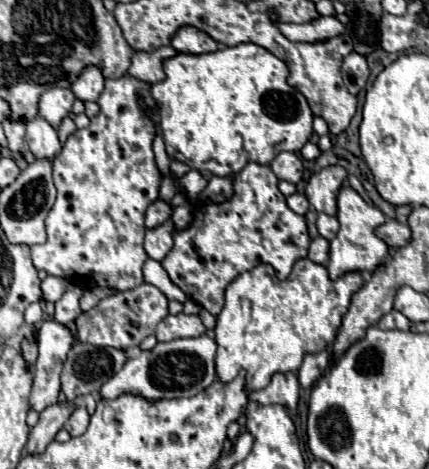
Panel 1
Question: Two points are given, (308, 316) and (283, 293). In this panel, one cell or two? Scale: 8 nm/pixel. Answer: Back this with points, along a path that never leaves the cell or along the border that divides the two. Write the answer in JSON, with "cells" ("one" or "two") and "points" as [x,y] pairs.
{"cells":"one","points":[[310,303]]}

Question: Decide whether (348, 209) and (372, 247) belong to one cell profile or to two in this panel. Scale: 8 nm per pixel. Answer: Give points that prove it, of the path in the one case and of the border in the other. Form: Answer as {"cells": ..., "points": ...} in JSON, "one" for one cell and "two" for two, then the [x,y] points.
{"cells":"one","points":[[364,227]]}

